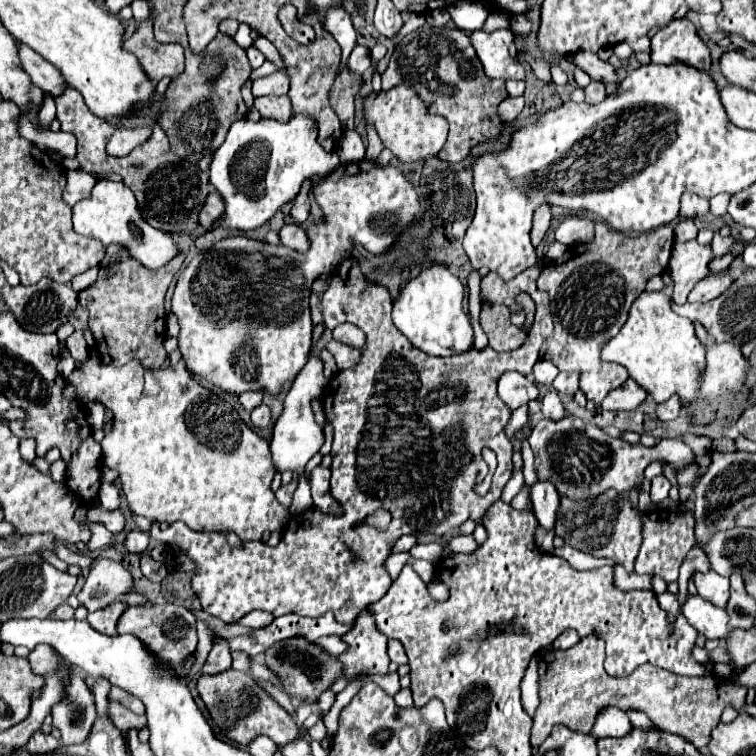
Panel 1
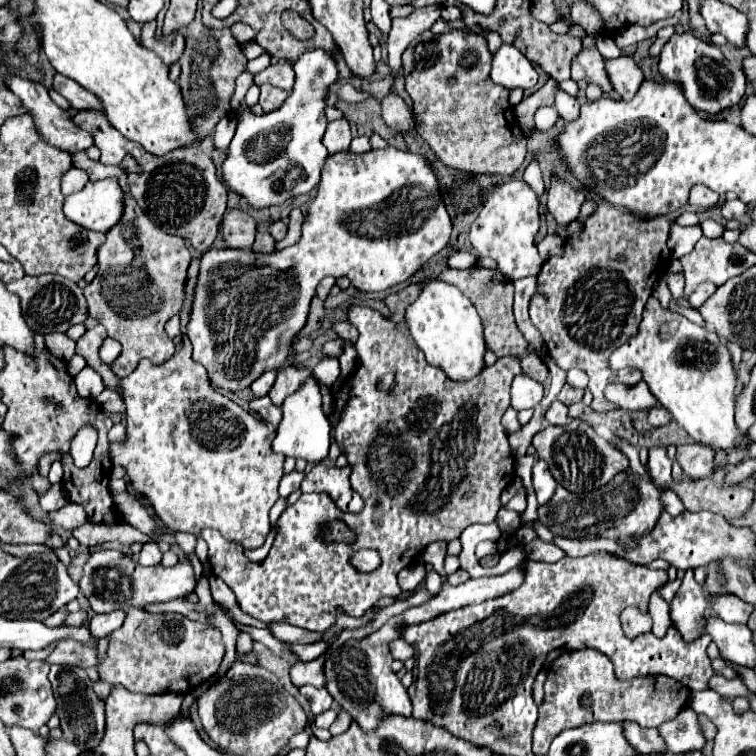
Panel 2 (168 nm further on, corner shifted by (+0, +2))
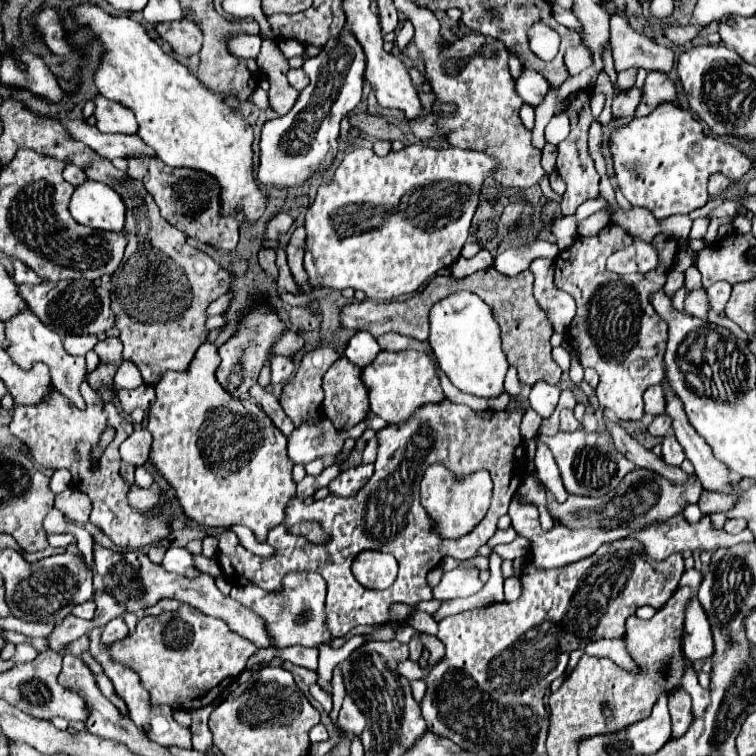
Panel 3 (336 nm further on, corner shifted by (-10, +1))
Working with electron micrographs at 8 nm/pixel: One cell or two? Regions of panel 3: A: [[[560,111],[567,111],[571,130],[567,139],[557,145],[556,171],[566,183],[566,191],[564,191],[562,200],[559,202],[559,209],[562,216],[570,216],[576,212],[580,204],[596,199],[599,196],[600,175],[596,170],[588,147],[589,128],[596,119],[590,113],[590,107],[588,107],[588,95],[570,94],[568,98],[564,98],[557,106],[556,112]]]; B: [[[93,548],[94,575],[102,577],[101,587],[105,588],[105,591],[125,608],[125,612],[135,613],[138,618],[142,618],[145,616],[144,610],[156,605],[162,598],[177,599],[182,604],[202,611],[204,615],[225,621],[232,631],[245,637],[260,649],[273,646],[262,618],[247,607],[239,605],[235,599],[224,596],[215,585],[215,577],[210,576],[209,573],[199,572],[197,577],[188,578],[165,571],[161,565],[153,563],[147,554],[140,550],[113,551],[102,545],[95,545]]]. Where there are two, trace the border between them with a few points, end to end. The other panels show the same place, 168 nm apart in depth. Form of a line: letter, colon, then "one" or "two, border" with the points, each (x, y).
A: one
B: one

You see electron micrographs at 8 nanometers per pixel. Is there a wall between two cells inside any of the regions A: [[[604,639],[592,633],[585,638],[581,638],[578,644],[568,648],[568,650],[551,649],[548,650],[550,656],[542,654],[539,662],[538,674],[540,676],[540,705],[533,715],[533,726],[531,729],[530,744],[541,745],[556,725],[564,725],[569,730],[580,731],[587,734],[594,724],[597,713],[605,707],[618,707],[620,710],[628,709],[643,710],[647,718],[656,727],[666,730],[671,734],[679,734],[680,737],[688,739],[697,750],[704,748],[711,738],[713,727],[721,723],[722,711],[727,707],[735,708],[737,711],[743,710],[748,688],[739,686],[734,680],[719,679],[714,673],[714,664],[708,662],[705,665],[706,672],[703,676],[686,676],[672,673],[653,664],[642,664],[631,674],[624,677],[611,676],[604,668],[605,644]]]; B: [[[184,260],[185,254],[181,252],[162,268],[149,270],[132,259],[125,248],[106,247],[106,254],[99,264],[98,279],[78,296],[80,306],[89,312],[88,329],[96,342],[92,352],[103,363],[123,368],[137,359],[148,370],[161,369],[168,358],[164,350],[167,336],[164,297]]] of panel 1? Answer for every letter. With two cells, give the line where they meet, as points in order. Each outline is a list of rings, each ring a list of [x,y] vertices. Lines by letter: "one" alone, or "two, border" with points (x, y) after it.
A: one
B: one

